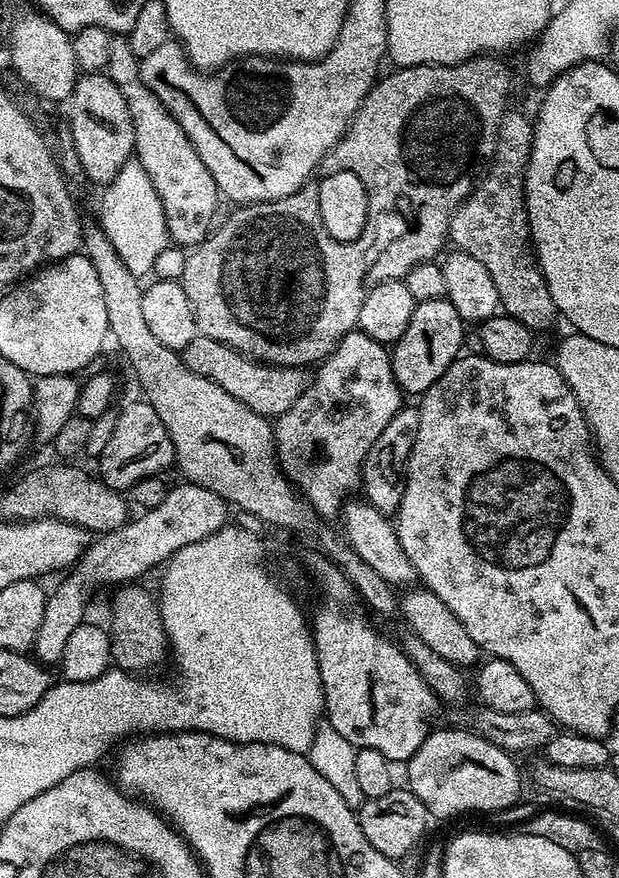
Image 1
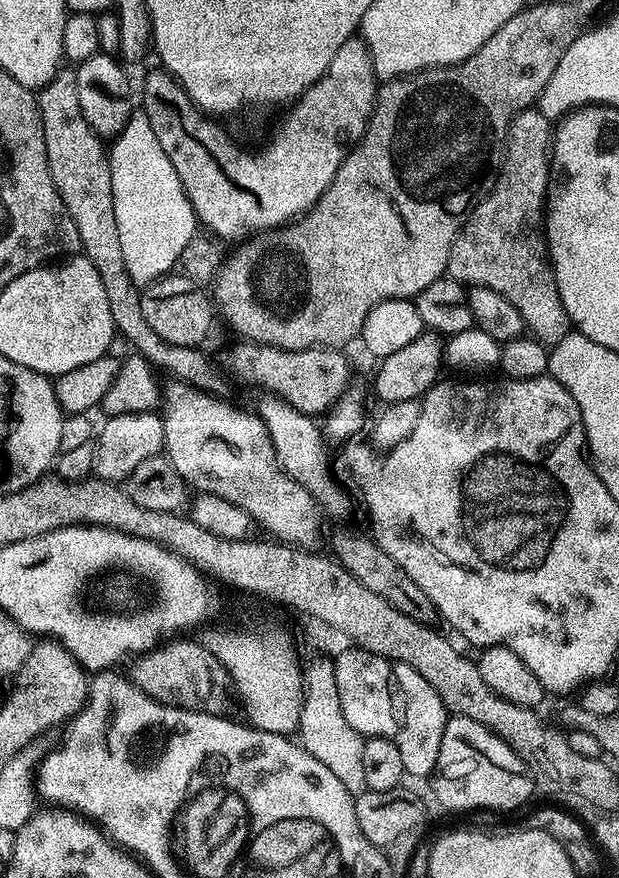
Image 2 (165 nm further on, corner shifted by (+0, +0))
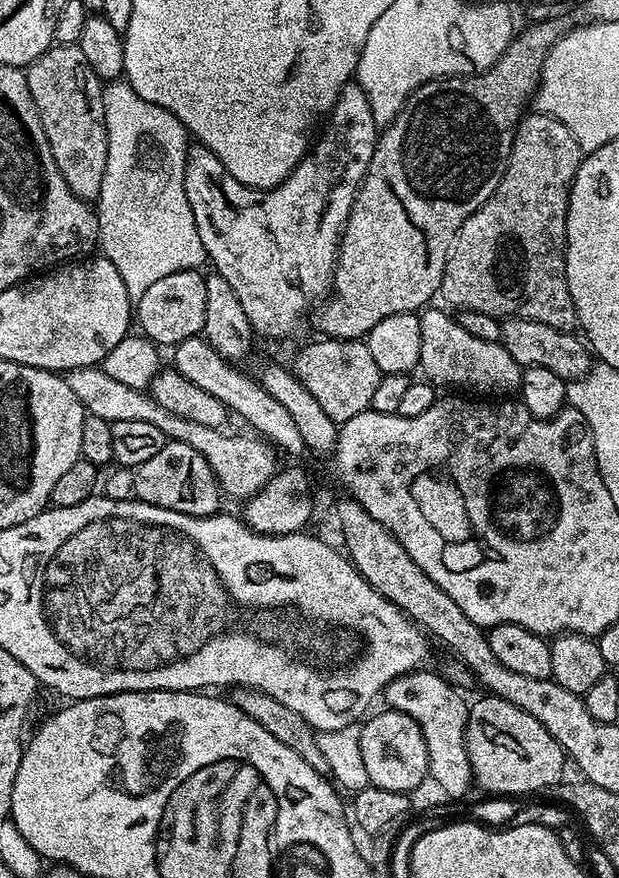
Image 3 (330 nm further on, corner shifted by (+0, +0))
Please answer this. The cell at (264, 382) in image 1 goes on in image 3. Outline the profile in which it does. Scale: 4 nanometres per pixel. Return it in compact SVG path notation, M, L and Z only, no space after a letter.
M319 339L297 354L294 373L302 386L314 396L318 406L322 406L322 410L326 410L328 417L339 426L371 409L374 390L378 390L382 373L363 339Z

